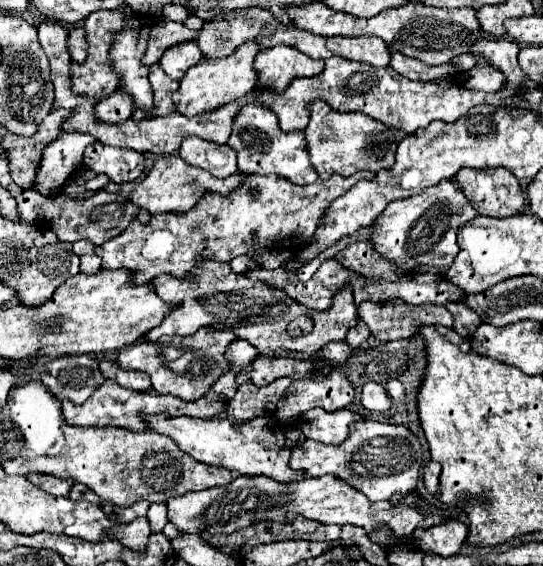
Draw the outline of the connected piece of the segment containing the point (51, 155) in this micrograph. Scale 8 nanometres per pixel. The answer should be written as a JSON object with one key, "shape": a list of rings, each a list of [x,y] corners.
{"shape":[[[63,132],[49,148],[43,152],[41,168],[37,174],[35,188],[43,196],[57,194],[57,188],[81,166],[83,150],[93,142],[93,136],[81,132]]]}

